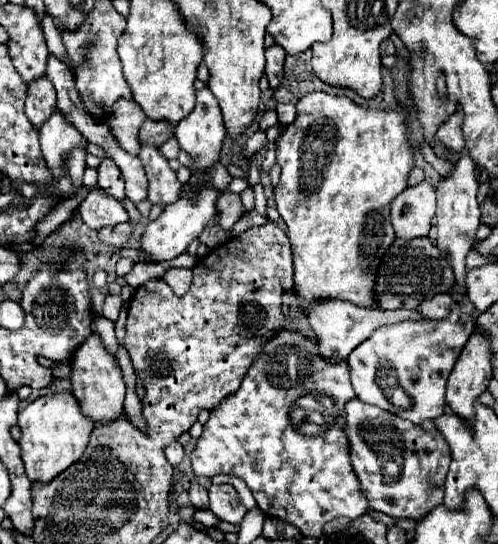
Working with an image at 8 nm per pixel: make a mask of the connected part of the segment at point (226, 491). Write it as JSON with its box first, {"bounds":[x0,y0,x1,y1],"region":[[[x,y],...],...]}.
{"bounds":[209,485,247,525],"region":[[[211,485],[209,489],[209,509],[227,523],[239,525],[247,513],[245,505],[241,505],[241,501],[237,499],[237,493],[231,485]]]}

